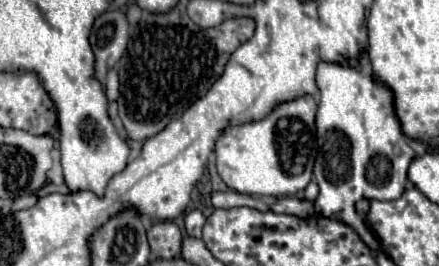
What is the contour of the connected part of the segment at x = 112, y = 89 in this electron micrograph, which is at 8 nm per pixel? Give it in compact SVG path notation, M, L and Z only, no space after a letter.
M112 69L112 73L108 73L106 77L106 83L104 83L104 89L106 89L106 95L108 95L108 101L116 101L118 97L118 73Z

